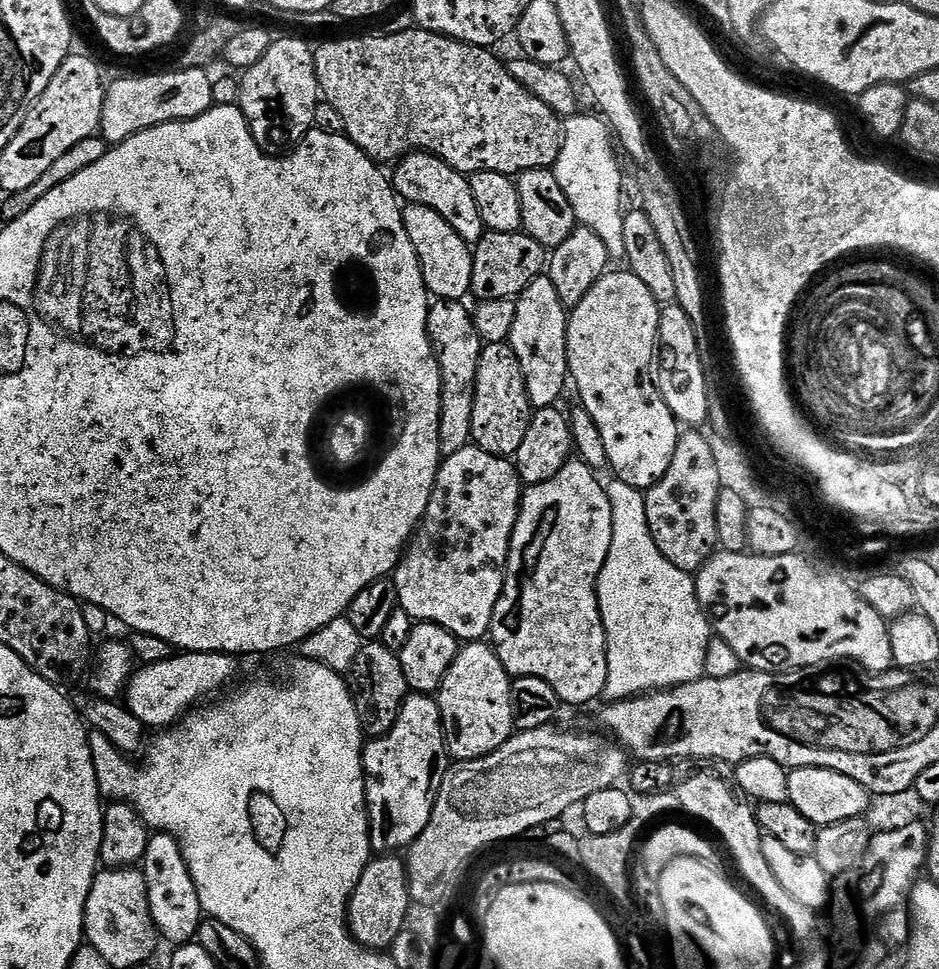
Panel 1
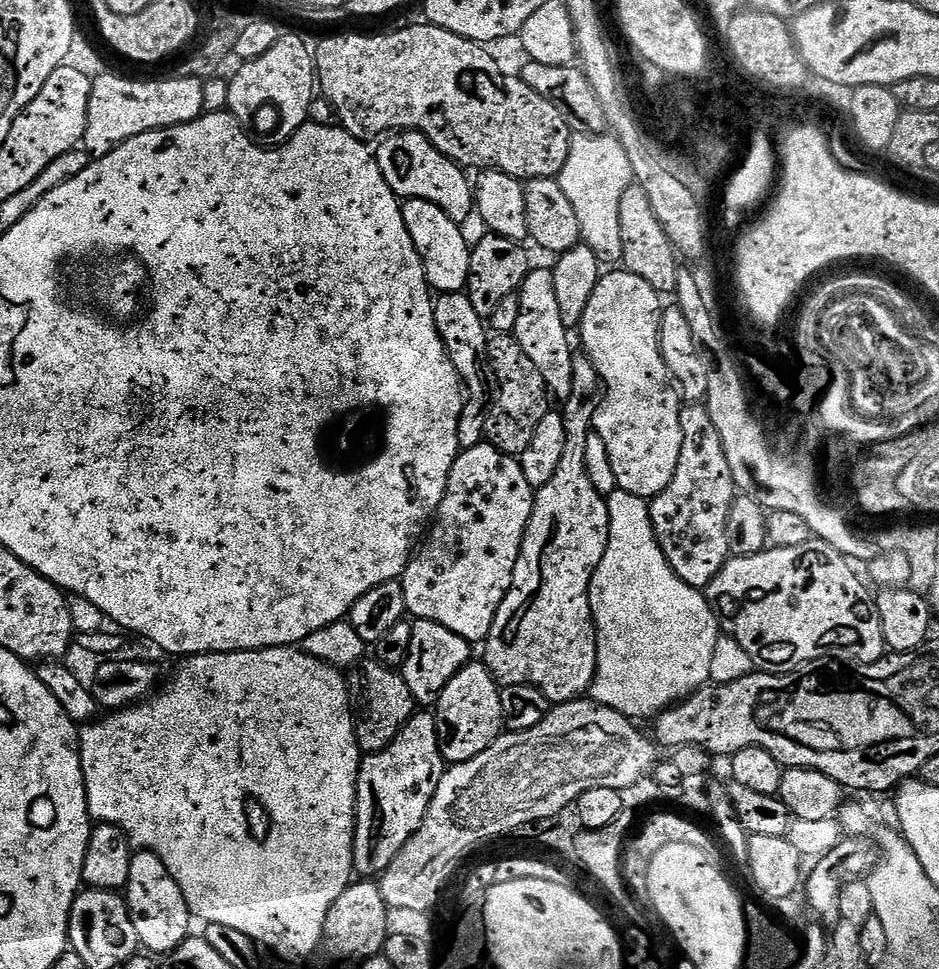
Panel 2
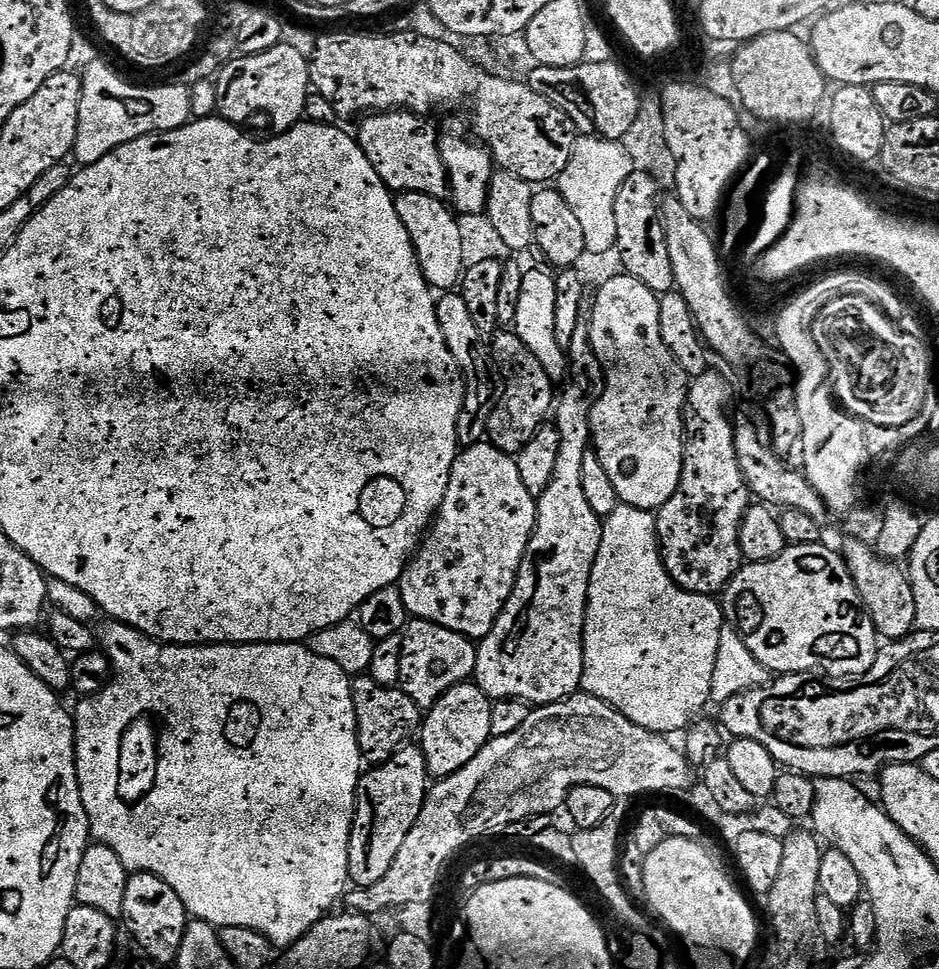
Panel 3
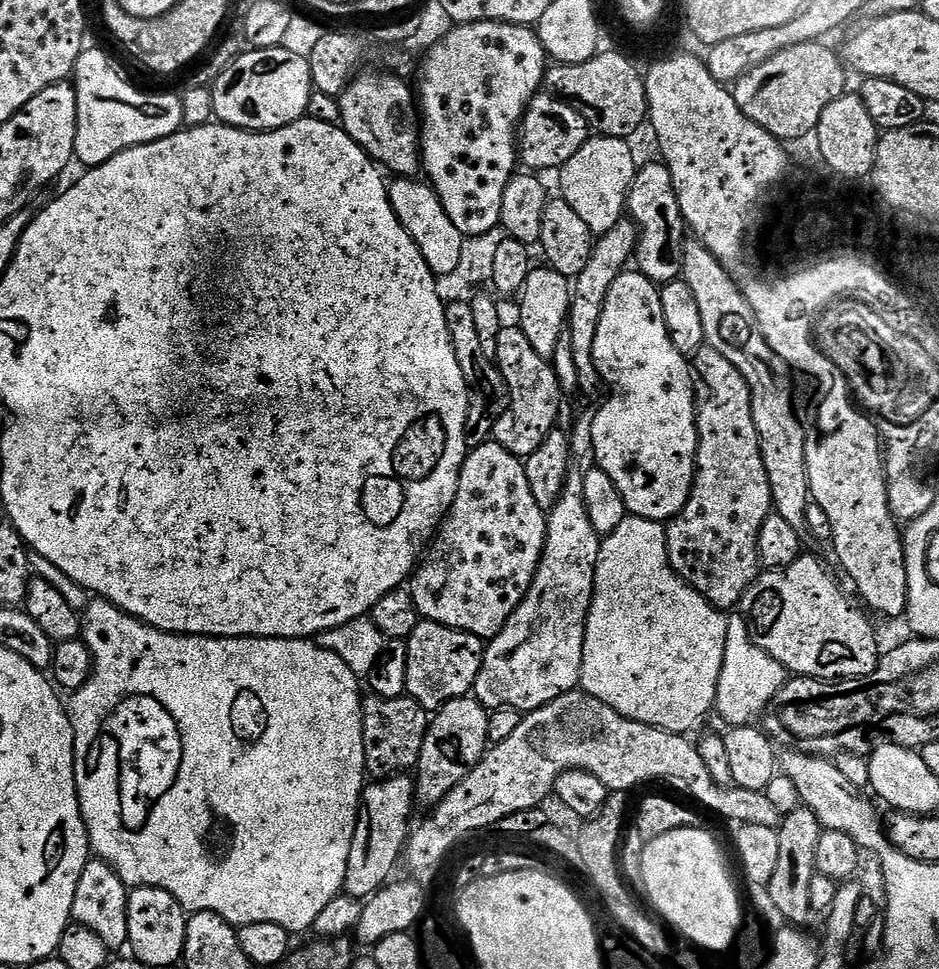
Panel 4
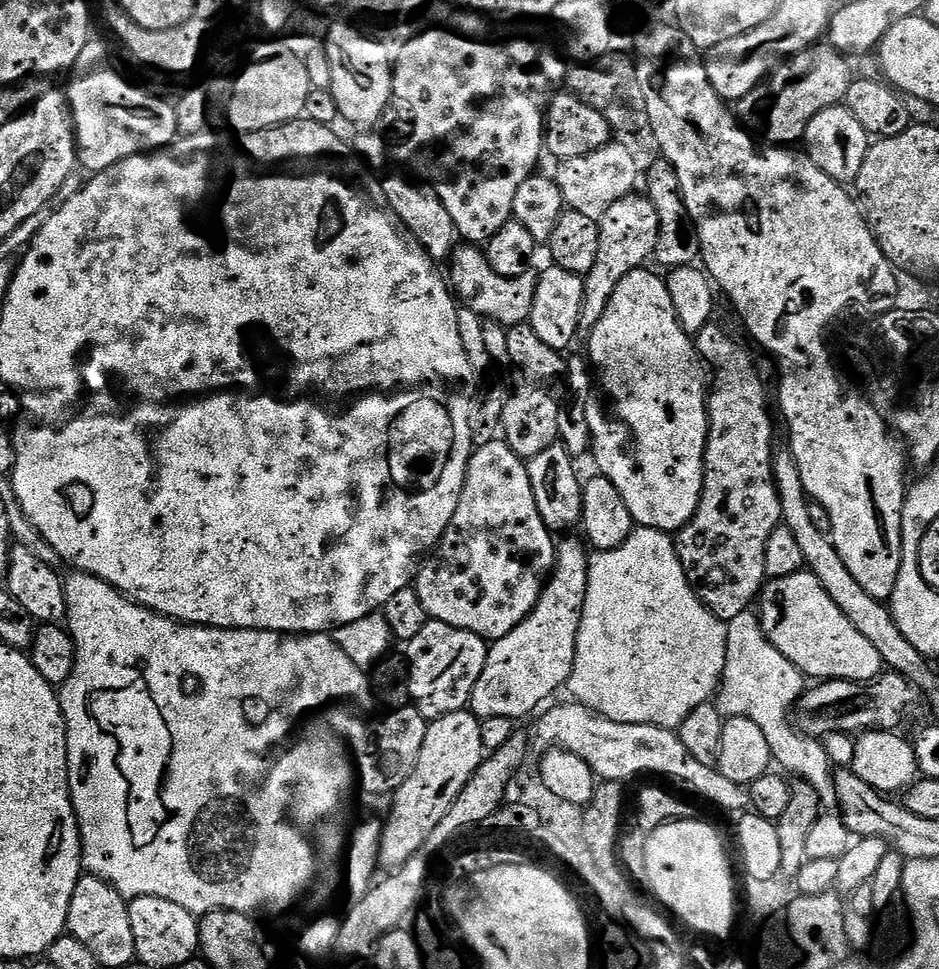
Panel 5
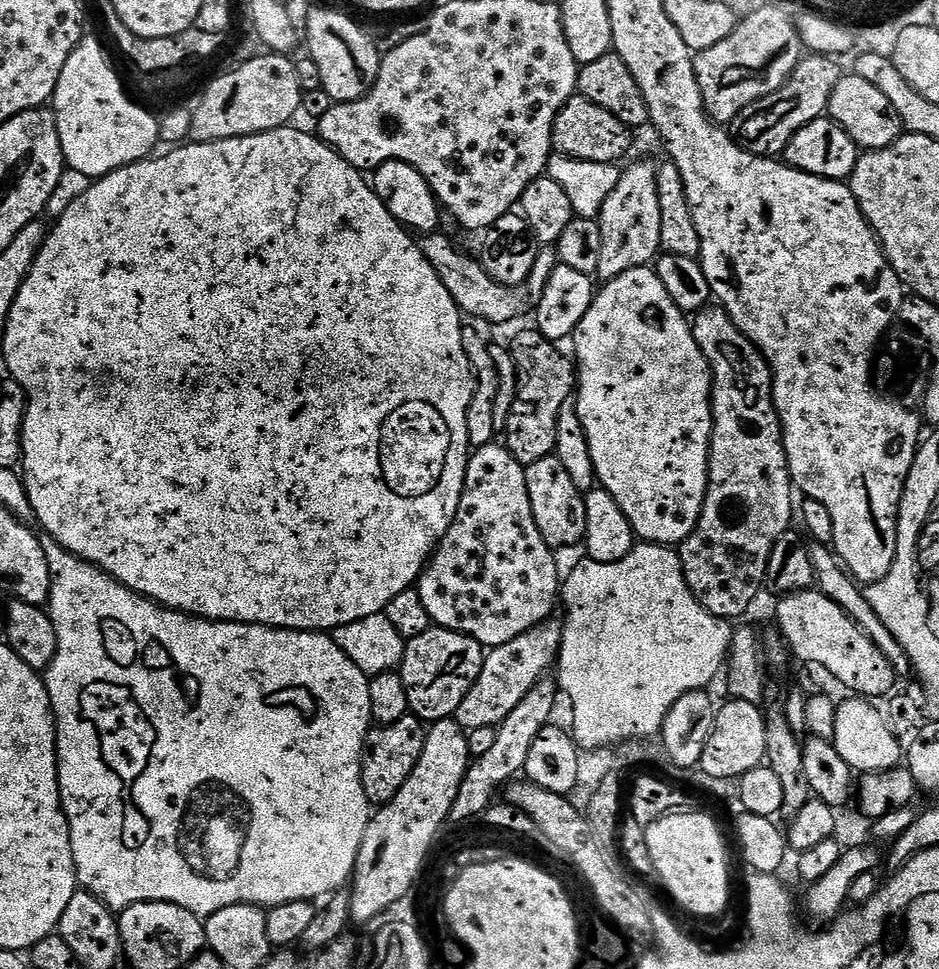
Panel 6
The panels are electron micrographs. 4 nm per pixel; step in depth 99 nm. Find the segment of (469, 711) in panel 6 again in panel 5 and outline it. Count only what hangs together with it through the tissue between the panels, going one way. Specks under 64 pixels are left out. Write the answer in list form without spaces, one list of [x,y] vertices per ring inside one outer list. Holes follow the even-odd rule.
[[[561,539],[556,546],[556,563],[545,583],[542,594],[530,610],[530,614],[510,634],[495,641],[489,647],[486,666],[482,670],[482,678],[472,691],[470,711],[481,720],[486,718],[510,718],[513,722],[519,721],[519,716],[528,716],[539,704],[547,705],[552,695],[559,688],[567,685],[572,667],[574,666],[574,654],[576,653],[576,635],[582,618],[582,610],[586,602],[586,586],[588,585],[588,558],[589,549],[579,539]]]

